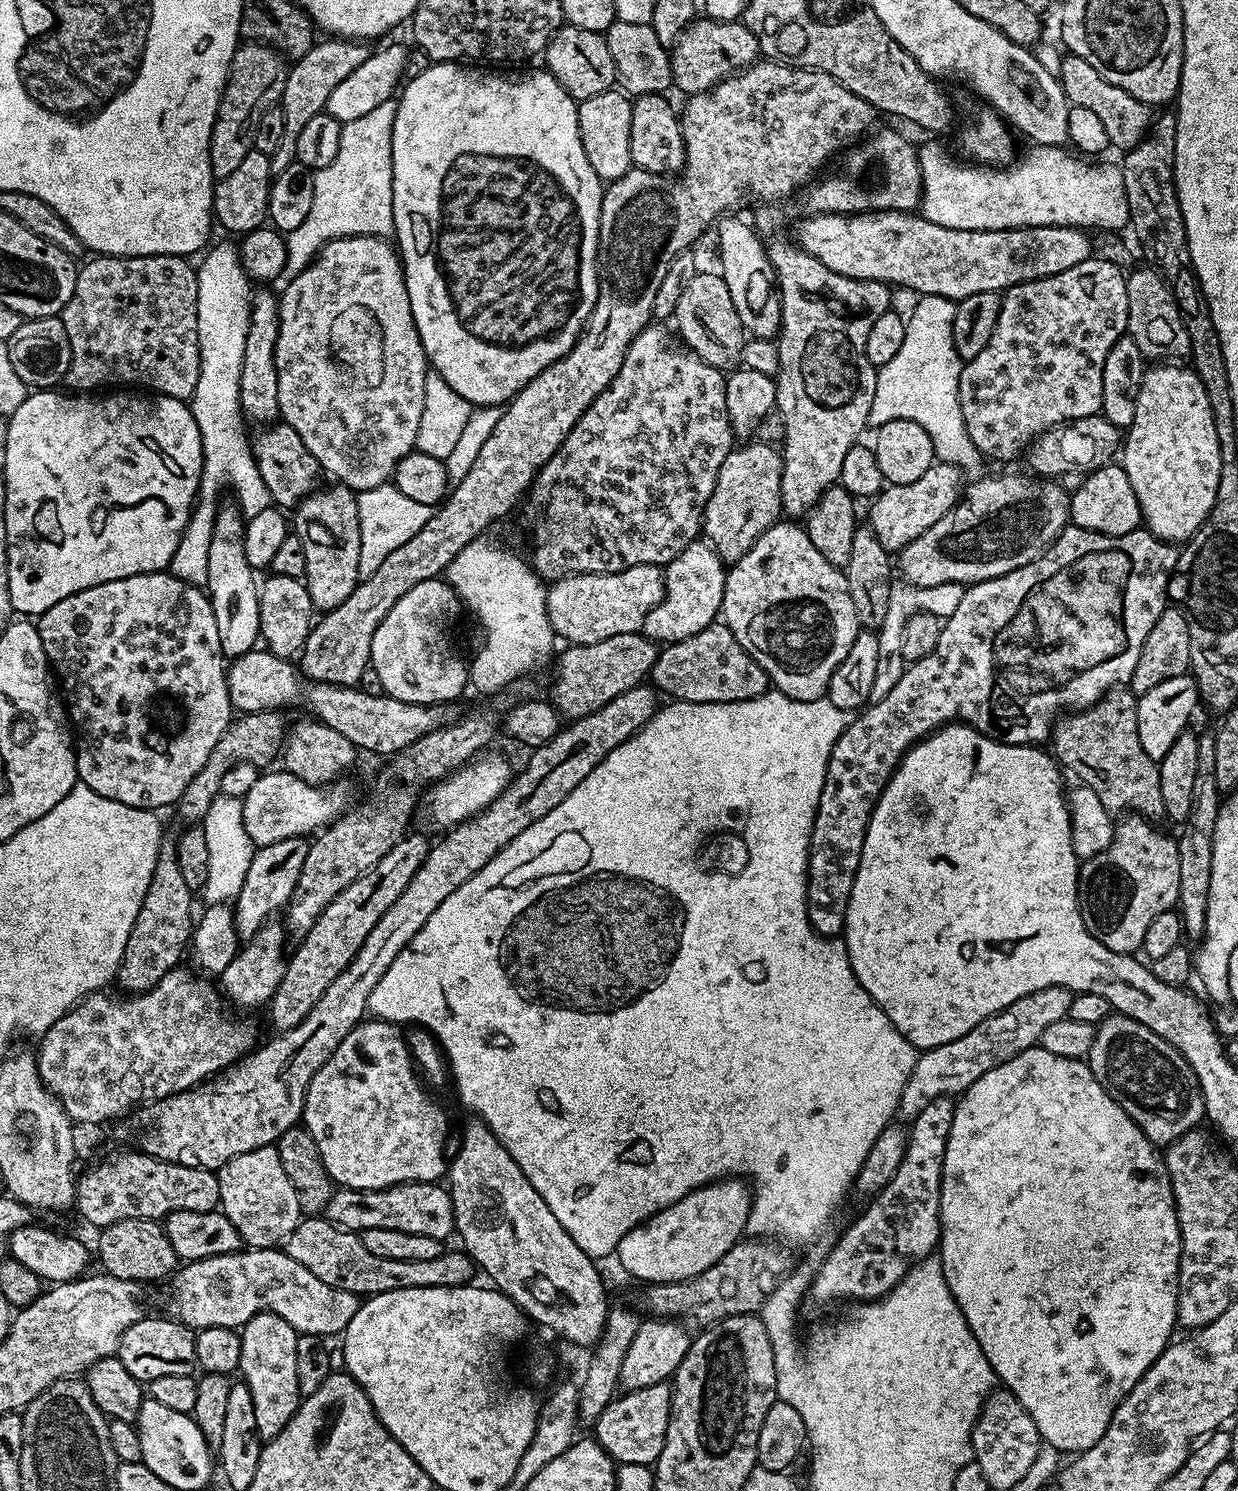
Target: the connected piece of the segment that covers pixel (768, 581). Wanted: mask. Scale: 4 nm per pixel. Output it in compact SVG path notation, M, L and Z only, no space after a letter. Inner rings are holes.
M777 522L773 524L772 527L766 529L760 535L758 542L754 542L754 546L742 559L735 561L727 569L724 578L722 620L723 623L728 625L729 630L734 634L734 638L738 638L742 650L746 650L746 654L750 654L750 658L754 658L754 662L758 662L758 666L762 666L762 670L766 670L771 687L775 691L786 694L792 700L819 700L827 693L828 683L834 674L834 670L838 670L842 658L846 658L846 654L850 654L850 646L854 646L854 638L858 638L862 629L858 622L858 614L854 610L854 602L850 599L850 590L843 571L835 568L830 562L826 562L826 558L822 558L822 554L818 554L814 542L810 542L807 531L801 525L799 528L796 524L799 523Z

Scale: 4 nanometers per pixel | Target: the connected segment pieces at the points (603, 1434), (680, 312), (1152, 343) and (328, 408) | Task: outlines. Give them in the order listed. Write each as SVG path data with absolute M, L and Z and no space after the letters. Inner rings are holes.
M665 1382L634 1388L617 1395L615 1400L602 1410L594 1425L594 1439L606 1450L606 1454L617 1465L646 1464L655 1465L656 1459L666 1446L666 1430L672 1409L672 1385Z
M697 271L694 278L682 290L682 298L678 298L678 306L674 317L674 325L685 340L687 351L710 366L721 370L732 370L741 363L746 333L742 326L742 318L738 318L738 310L734 310L734 302L730 299L730 290L726 290L726 282L719 271Z
M1155 267L1129 271L1126 276L1126 302L1128 303L1127 335L1138 342L1148 362L1184 362L1190 357L1190 334L1182 322L1171 283Z
M347 236L341 240L331 240L318 253L315 260L306 266L306 270L298 273L286 286L286 290L279 293L278 296L280 333L276 343L276 369L278 370L278 406L283 423L298 430L298 434L302 434L302 442L306 442L306 450L310 450L310 454L314 454L321 469L327 475L329 472L333 476L331 478L333 481L339 482L355 492L376 489L377 486L387 483L397 462L407 452L416 448L418 422L422 419L423 399L426 398L426 378L430 371L428 357L424 355L424 347L418 334L418 326L414 322L414 314L410 310L410 298L404 281L402 261L397 249L388 243L387 239L379 236Z

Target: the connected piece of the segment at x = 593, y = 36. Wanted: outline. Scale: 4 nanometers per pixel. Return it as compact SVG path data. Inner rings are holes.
M565 23L555 32L544 48L542 60L545 60L548 73L579 102L594 98L594 94L609 91L616 84L614 58L610 58L610 46L606 46L603 32L582 30L578 26Z

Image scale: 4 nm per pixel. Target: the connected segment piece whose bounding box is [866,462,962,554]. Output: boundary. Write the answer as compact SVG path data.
M935 462L922 478L917 478L914 482L905 485L888 484L871 501L872 509L868 512L867 527L872 528L874 534L878 534L878 542L882 542L889 554L899 554L907 544L914 542L914 538L926 534L926 530L930 530L930 526L934 526L934 522L942 518L942 514L946 514L956 505L962 492L960 479L962 473L956 465Z

